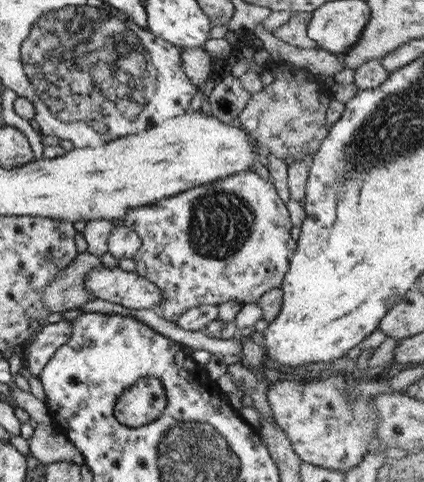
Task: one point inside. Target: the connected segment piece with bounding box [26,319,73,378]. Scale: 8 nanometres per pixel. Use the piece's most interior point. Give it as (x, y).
(41, 349)

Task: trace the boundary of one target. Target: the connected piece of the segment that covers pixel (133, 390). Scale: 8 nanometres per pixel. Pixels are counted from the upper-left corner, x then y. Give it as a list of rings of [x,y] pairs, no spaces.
[[[142,377],[116,401],[114,418],[129,428],[154,422],[166,407],[166,390],[156,377]]]

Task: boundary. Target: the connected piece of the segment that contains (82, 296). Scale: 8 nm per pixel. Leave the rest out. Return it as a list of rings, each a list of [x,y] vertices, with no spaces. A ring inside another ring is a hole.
[[[80,253],[58,274],[43,292],[43,301],[50,312],[64,312],[81,308],[83,304],[96,300],[94,293],[85,287],[85,276],[97,266],[103,266],[99,256]]]

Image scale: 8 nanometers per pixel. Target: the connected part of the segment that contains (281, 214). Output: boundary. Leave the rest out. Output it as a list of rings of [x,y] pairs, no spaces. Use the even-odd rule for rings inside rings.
[[[246,169],[238,172],[238,174],[231,174],[199,187],[189,188],[180,194],[163,198],[148,206],[144,204],[138,208],[131,208],[124,218],[124,226],[131,228],[141,240],[140,248],[132,258],[137,266],[136,273],[156,284],[163,292],[163,301],[154,308],[154,312],[174,324],[175,318],[185,310],[200,305],[221,305],[228,302],[228,300],[236,300],[242,304],[256,303],[262,298],[263,294],[270,292],[270,289],[281,288],[282,281],[290,266],[290,259],[297,247],[296,240],[290,236],[290,228],[292,228],[293,224],[286,203],[276,193],[273,181],[262,178],[254,169]]]

